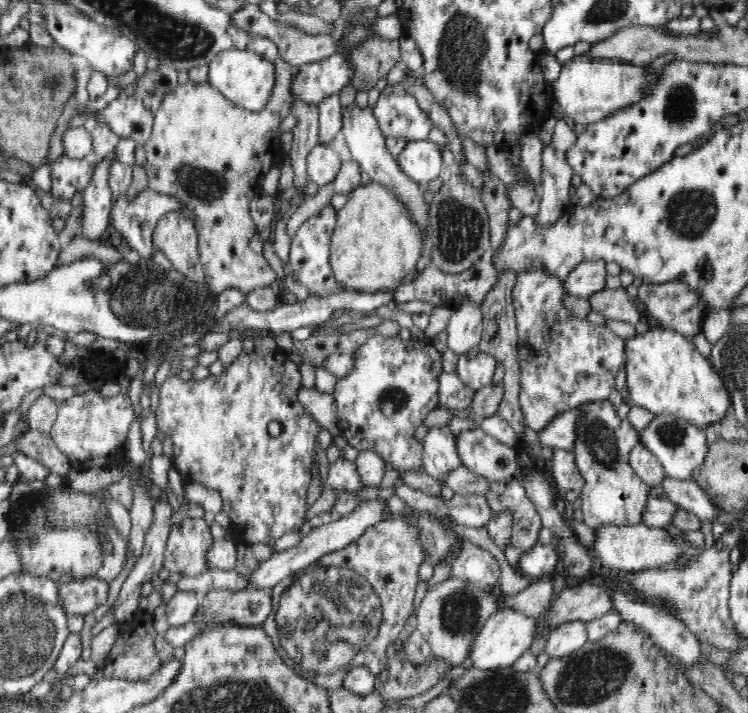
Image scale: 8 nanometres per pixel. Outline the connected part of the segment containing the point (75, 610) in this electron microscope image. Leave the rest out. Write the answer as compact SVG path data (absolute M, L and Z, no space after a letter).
M101 578L61 583L57 592L66 615L87 615L98 606L105 606L108 598L108 582Z

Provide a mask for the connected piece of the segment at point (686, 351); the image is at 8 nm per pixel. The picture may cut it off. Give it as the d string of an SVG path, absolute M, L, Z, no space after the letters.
M659 326L626 339L627 386L631 403L655 416L673 415L696 428L706 429L722 421L731 410L730 392L711 361L696 349L692 340Z

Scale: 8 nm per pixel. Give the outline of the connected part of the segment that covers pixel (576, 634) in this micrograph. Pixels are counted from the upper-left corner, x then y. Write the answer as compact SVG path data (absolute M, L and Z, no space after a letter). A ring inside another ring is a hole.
M569 621L552 629L547 636L545 652L552 659L559 659L582 648L587 641L585 623Z

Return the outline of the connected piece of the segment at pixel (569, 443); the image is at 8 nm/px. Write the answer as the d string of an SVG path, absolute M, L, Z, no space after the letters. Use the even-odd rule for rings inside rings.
M570 410L564 412L564 414L558 414L538 434L540 444L552 449L561 448L572 451L575 426L578 420L580 420L580 416L582 416L582 413L579 410Z

